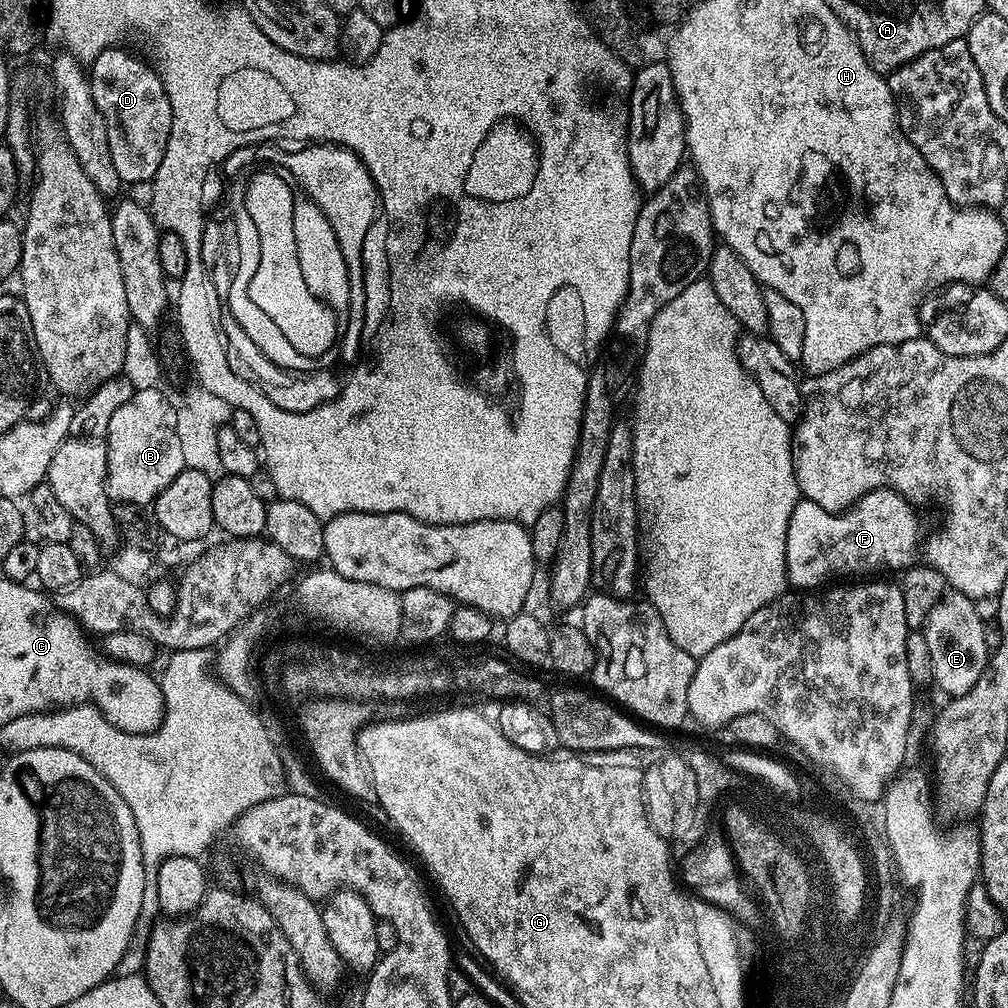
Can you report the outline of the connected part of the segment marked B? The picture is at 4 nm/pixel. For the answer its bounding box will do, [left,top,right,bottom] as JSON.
[106,388,185,505]

